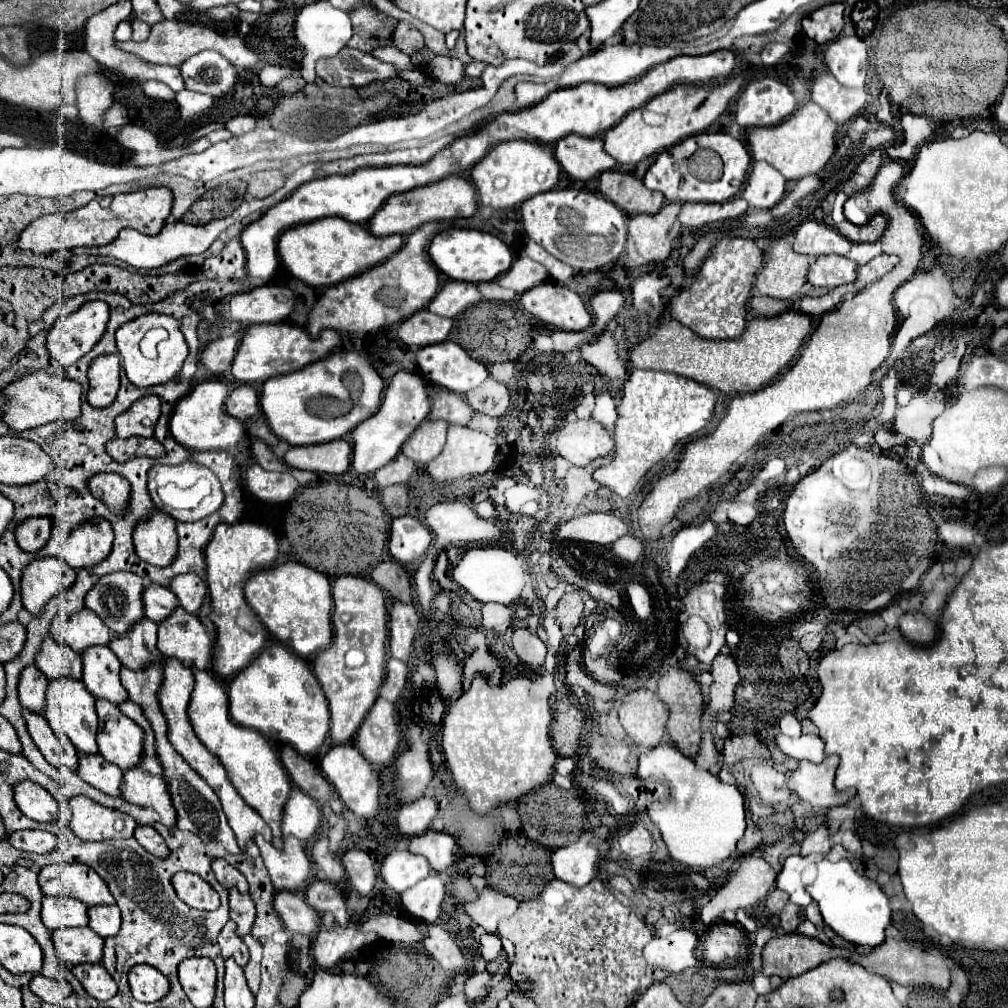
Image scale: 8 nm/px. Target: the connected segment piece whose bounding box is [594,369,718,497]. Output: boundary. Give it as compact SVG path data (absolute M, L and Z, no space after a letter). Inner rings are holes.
M632 369L624 383L624 397L618 407L618 421L614 429L616 455L610 465L594 471L594 479L620 497L628 497L638 481L662 461L680 439L686 439L704 429L714 413L716 391L674 373Z

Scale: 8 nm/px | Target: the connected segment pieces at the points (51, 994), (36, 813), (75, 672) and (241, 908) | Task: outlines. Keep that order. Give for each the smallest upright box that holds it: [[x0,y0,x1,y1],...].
[[30,975,72,1005],[14,781,58,823],[36,637,82,681],[230,889,256,937]]

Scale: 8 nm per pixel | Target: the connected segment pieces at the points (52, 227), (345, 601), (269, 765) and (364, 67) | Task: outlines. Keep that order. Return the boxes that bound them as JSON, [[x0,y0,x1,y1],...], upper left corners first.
[[18,187,172,253],[314,575,388,743],[188,669,292,849],[316,49,394,87]]

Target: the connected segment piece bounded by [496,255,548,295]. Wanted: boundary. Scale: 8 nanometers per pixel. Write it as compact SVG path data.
M520 255L512 263L512 267L506 273L502 273L502 277L498 277L496 281L498 281L498 285L514 289L518 295L522 295L524 291L532 289L534 285L540 285L546 279L548 279L548 273L546 273L544 265L532 261L526 255Z

